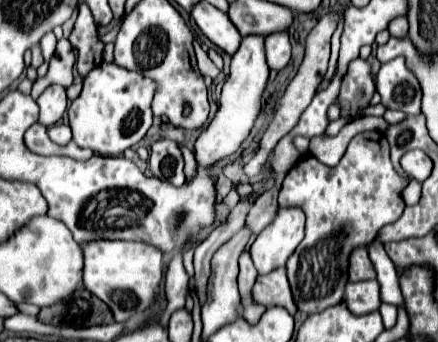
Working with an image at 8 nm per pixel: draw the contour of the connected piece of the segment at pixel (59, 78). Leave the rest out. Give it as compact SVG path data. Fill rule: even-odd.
M60 39L56 45L56 51L50 59L50 69L44 77L34 81L32 87L32 99L38 99L46 87L50 85L62 85L62 87L70 87L72 85L72 73L74 73L74 53L72 53L72 45L68 39Z

